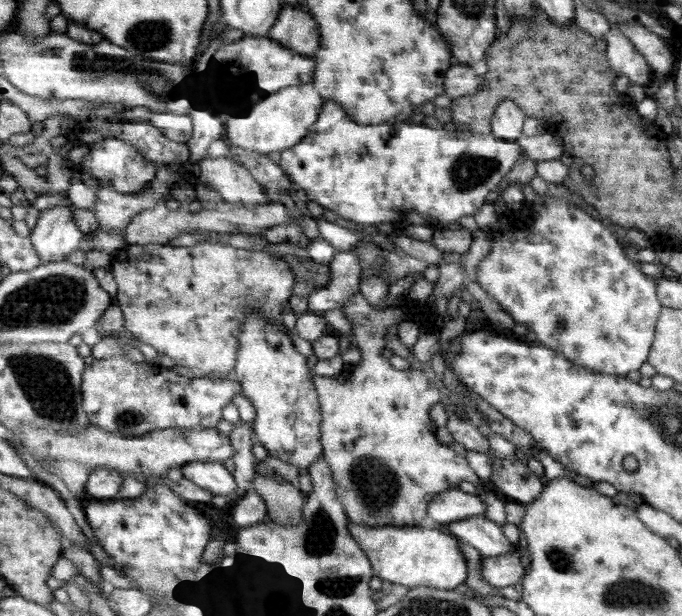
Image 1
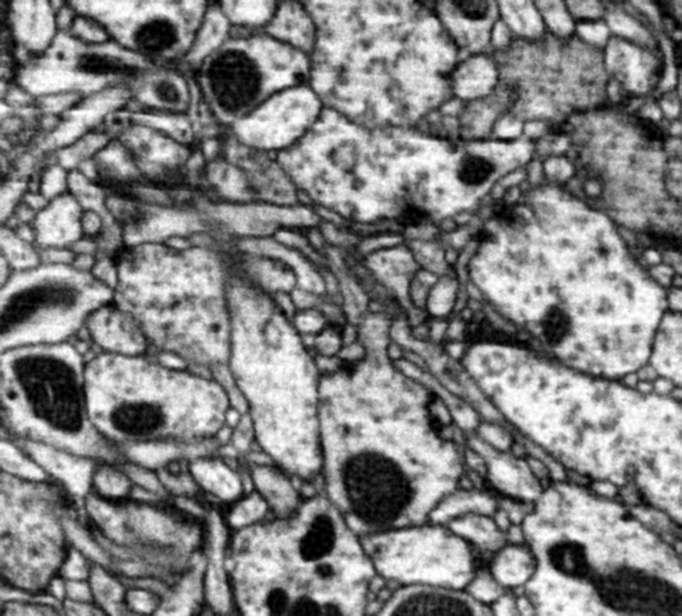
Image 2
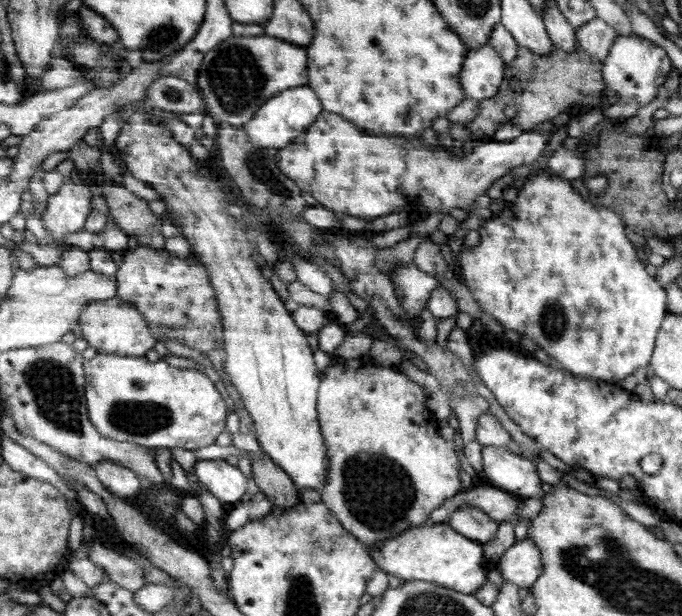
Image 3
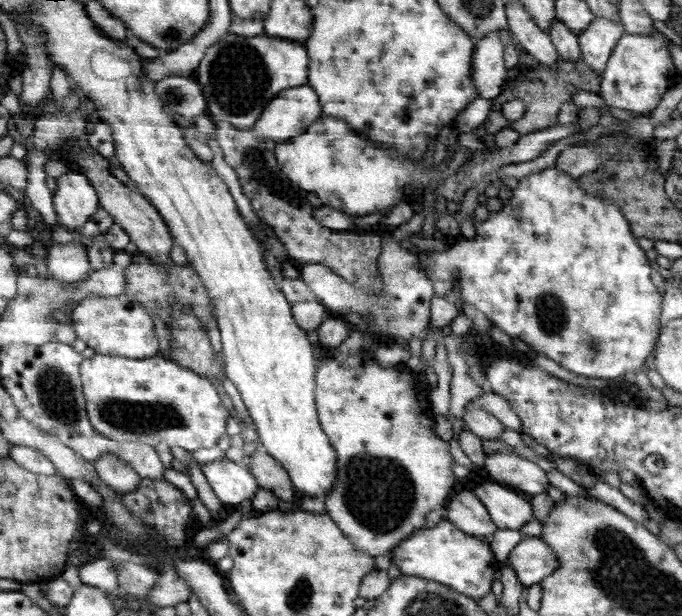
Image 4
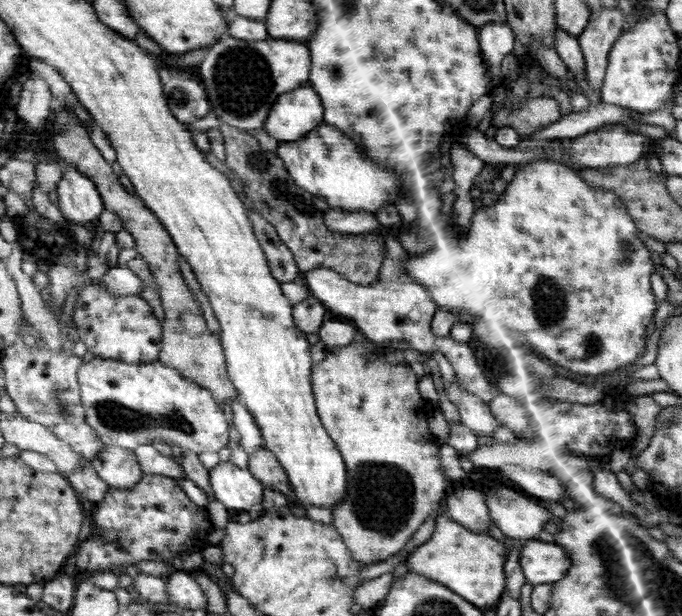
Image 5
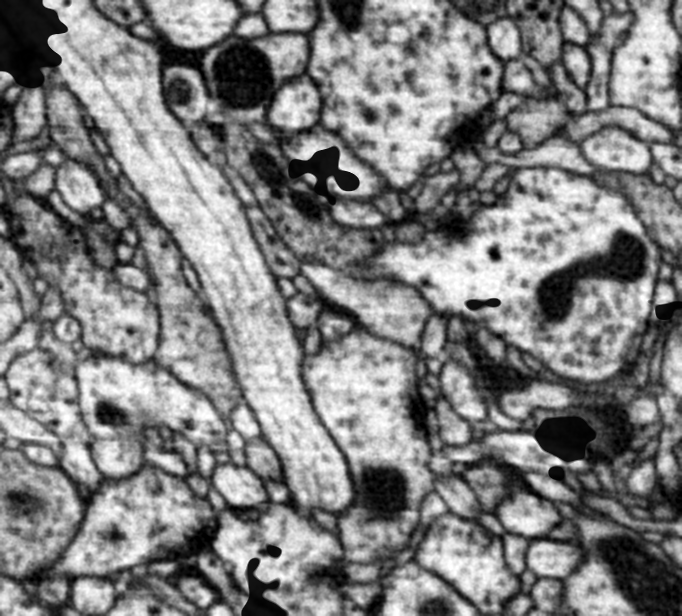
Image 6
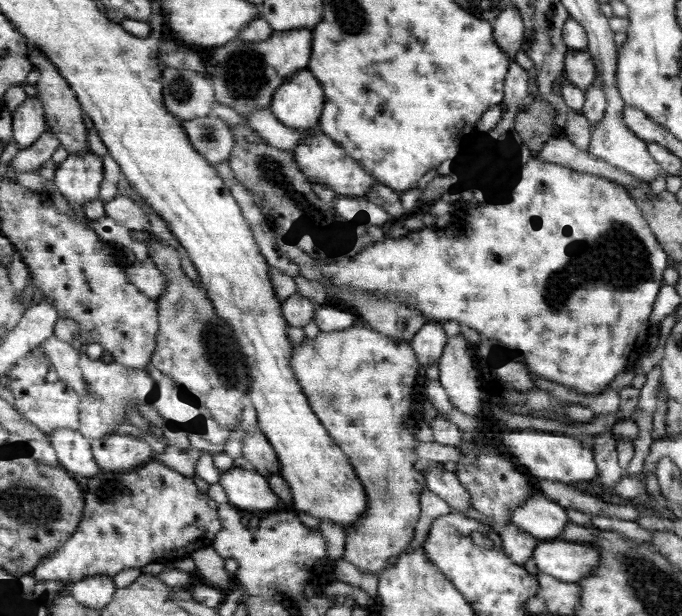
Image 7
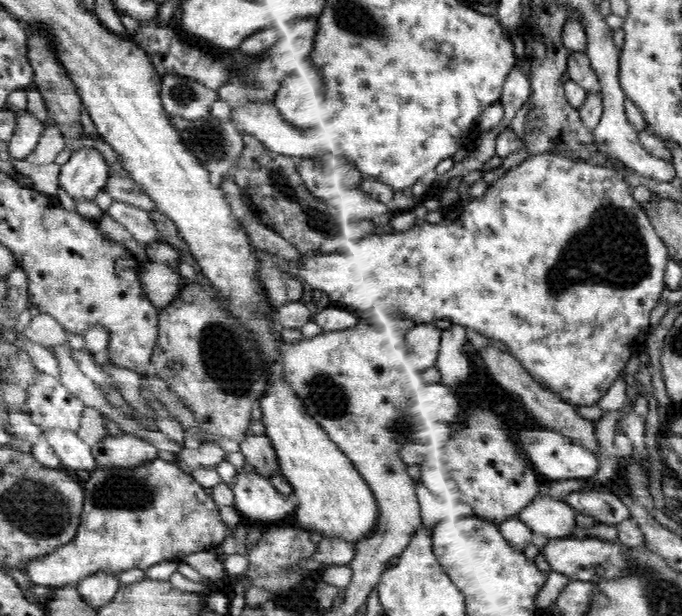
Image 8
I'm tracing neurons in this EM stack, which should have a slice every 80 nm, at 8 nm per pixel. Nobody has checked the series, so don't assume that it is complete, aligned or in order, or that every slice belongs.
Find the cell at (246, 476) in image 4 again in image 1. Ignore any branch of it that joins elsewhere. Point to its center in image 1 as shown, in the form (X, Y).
(211, 476)

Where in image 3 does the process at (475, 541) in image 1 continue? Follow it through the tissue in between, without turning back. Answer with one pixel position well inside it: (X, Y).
(472, 524)

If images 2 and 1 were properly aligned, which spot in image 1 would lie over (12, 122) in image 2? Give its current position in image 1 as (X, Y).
(12, 122)

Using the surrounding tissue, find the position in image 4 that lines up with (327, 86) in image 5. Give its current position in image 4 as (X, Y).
(325, 82)

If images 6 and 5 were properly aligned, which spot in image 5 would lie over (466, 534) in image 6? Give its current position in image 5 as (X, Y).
(468, 538)

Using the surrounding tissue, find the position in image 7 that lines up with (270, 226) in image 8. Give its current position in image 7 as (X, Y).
(269, 222)

